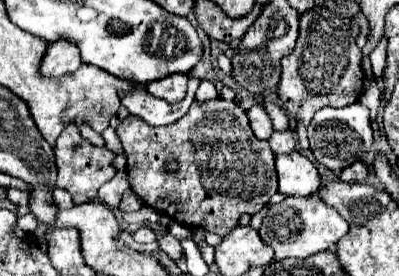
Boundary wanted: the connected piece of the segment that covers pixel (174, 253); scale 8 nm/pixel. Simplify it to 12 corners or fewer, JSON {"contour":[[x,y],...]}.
{"contour":[[168,231],[158,239],[158,245],[172,259],[184,255],[180,241]]}

